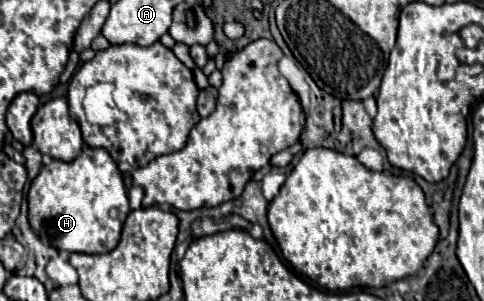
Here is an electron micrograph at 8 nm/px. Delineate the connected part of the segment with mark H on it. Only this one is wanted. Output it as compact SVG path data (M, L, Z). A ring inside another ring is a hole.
M84 146L74 162L52 160L28 188L28 220L48 246L66 252L106 254L118 246L130 204L122 174L104 148Z

